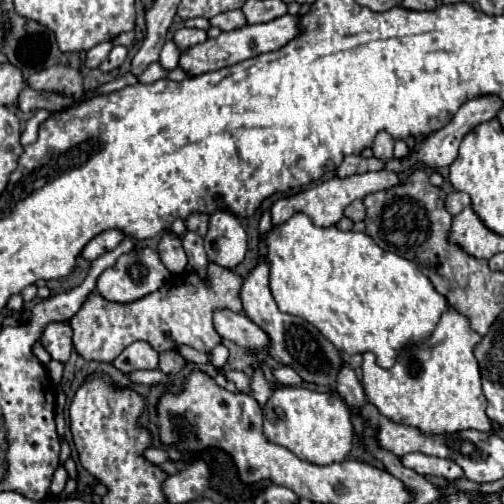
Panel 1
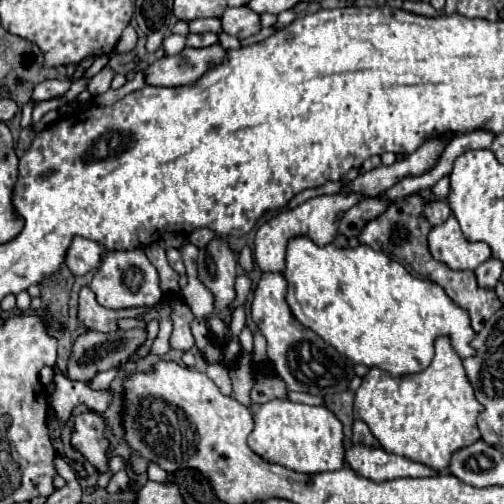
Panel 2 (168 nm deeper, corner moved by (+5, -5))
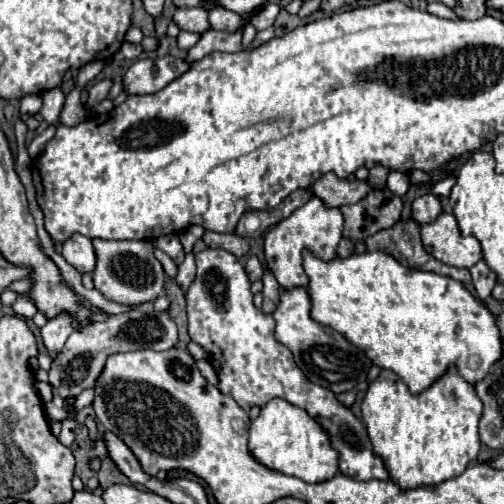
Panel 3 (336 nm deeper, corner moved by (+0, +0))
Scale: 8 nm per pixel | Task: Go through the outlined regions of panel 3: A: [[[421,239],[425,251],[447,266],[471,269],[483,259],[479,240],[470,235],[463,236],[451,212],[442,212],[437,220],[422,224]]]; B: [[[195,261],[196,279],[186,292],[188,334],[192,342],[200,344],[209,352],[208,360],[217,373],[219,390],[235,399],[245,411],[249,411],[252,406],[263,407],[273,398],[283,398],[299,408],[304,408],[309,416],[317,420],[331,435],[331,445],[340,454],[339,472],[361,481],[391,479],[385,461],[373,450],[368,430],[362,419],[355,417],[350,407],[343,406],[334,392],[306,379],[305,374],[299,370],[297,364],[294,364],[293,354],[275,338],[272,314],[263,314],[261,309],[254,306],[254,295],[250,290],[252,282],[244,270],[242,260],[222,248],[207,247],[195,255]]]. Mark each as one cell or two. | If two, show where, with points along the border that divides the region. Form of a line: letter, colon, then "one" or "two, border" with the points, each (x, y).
A: one
B: one

